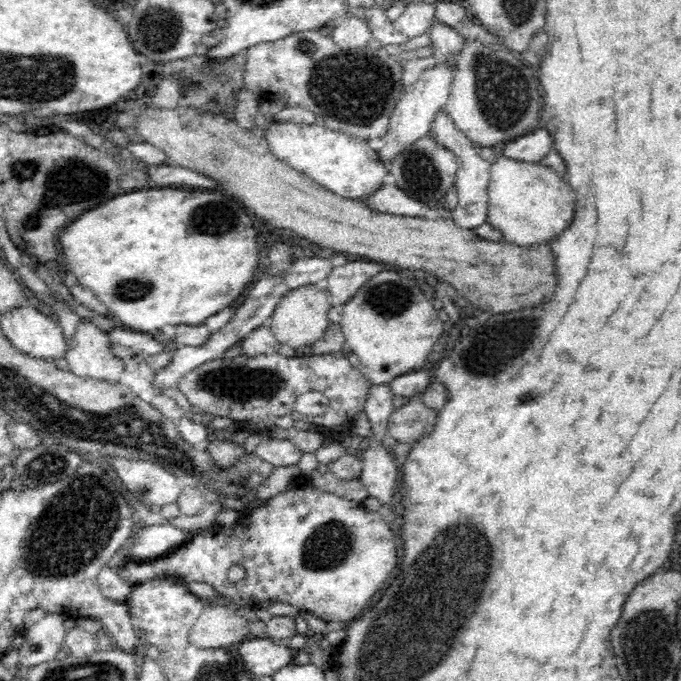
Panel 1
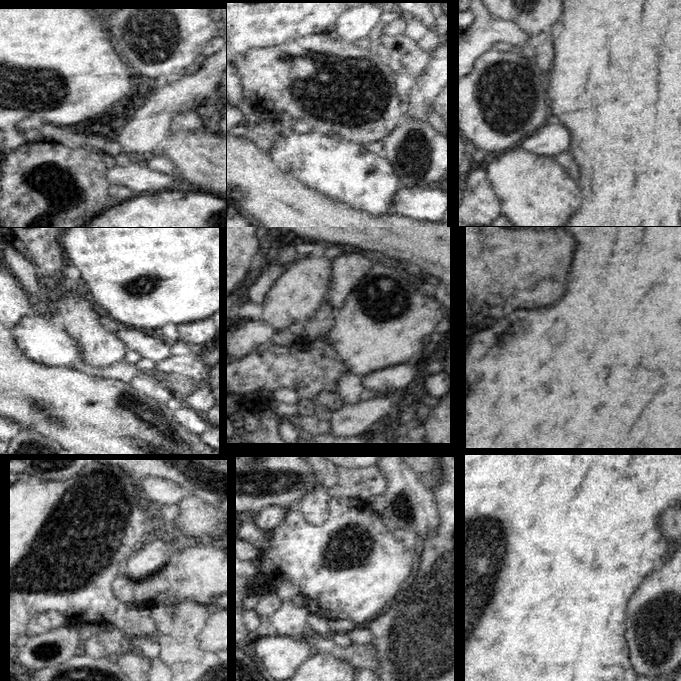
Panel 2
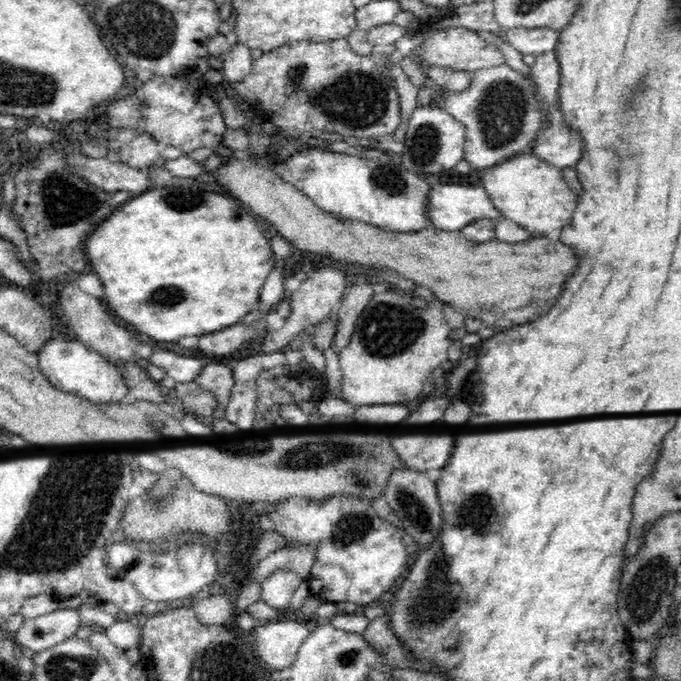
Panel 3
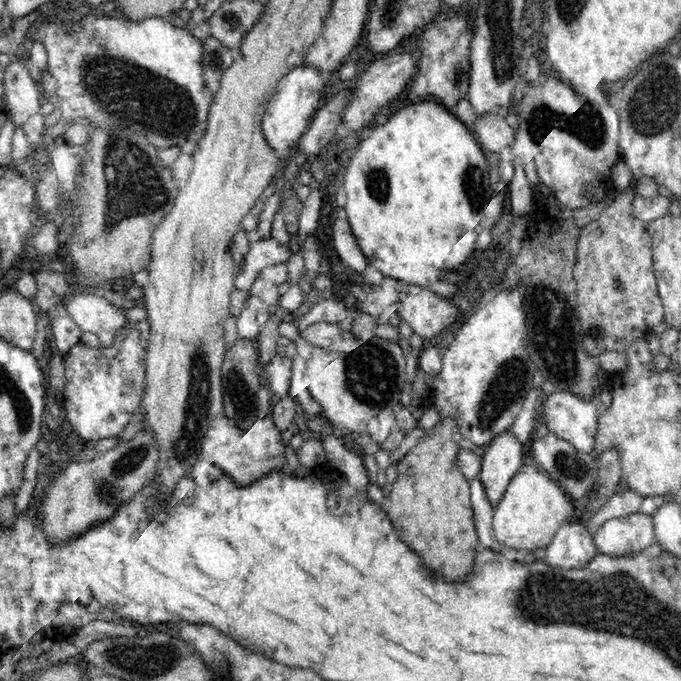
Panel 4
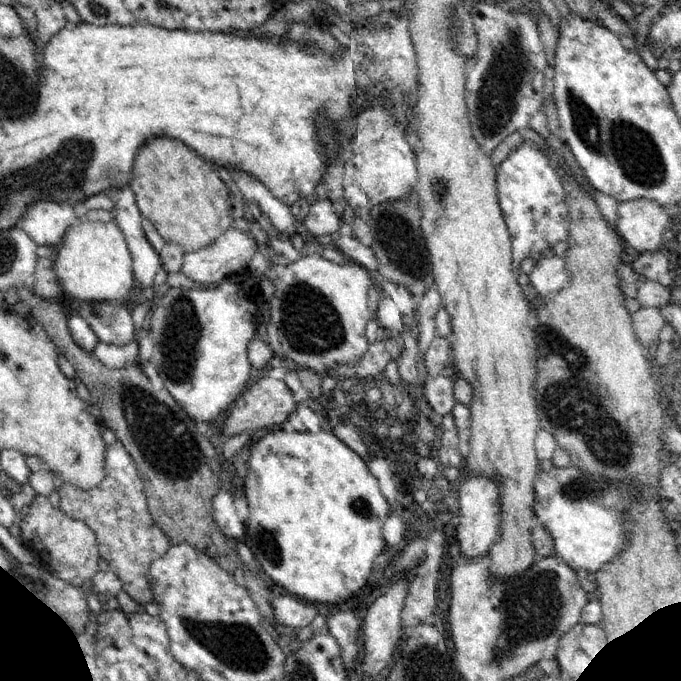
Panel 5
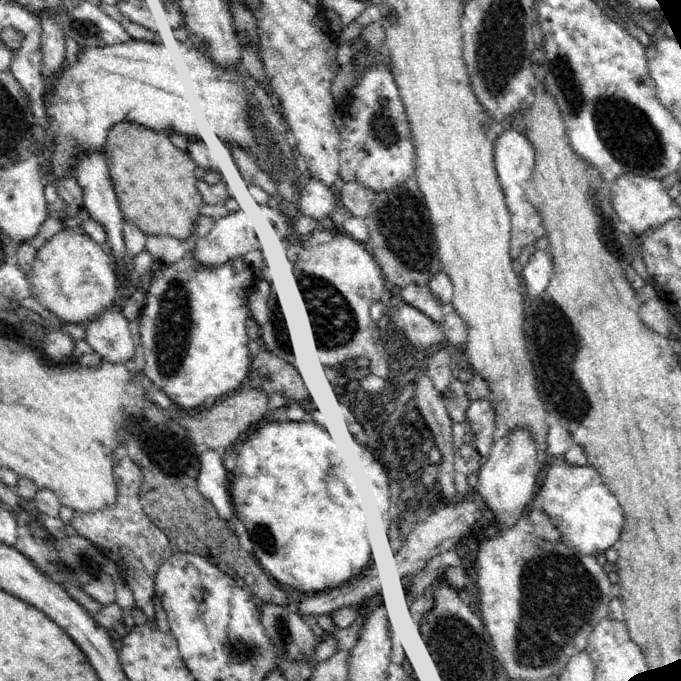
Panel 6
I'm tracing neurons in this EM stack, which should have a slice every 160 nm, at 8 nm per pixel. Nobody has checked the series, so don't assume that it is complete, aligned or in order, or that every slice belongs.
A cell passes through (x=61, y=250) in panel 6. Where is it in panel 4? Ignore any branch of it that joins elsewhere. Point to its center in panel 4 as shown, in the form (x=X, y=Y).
(x=532, y=509)

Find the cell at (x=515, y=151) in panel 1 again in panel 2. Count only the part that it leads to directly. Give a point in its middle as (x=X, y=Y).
(x=551, y=140)

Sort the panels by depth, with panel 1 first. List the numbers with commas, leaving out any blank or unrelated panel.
1, 2, 3, 4, 5, 6

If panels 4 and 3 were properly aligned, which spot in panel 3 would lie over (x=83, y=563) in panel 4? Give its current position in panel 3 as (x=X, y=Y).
(x=536, y=588)

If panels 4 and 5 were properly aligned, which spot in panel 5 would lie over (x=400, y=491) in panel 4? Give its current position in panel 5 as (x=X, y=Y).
(x=232, y=222)

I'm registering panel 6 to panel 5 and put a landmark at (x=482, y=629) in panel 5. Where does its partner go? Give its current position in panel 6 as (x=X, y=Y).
(x=509, y=625)

